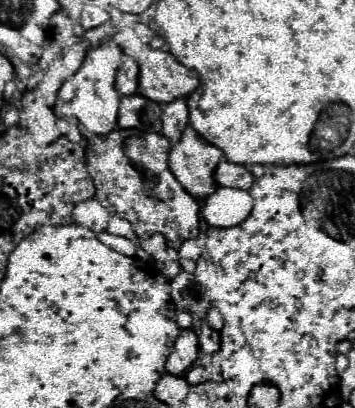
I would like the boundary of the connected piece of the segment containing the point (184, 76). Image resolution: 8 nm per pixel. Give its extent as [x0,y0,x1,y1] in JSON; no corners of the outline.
[136,47,198,103]

